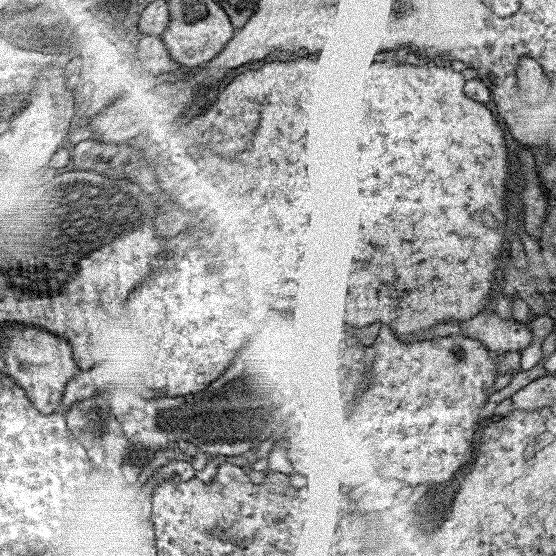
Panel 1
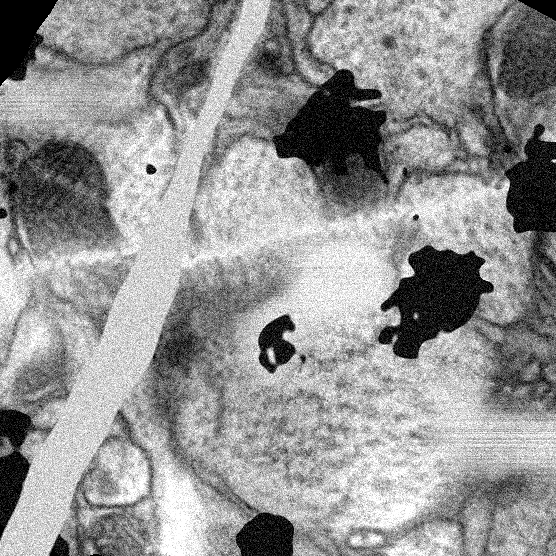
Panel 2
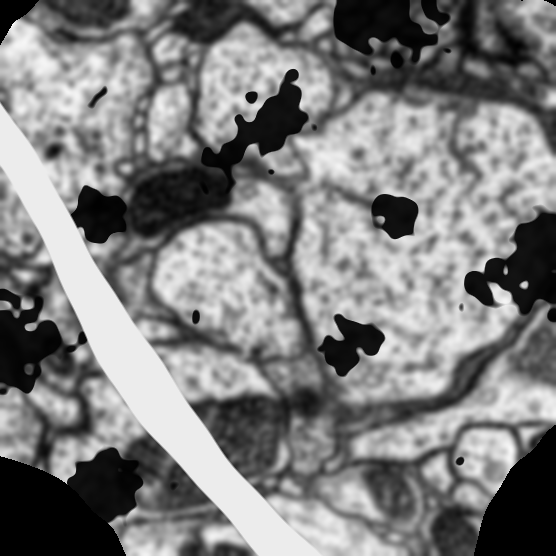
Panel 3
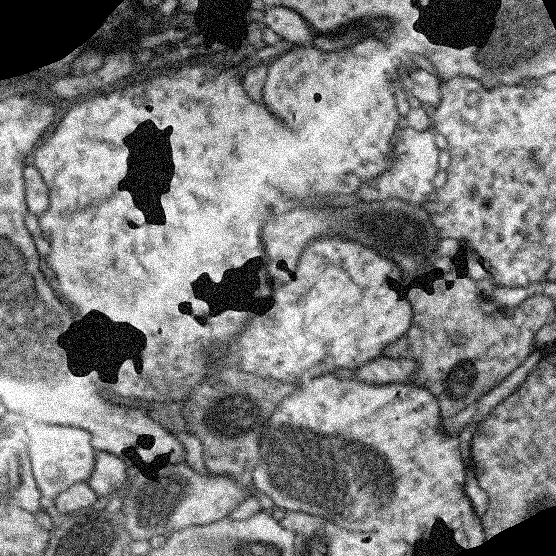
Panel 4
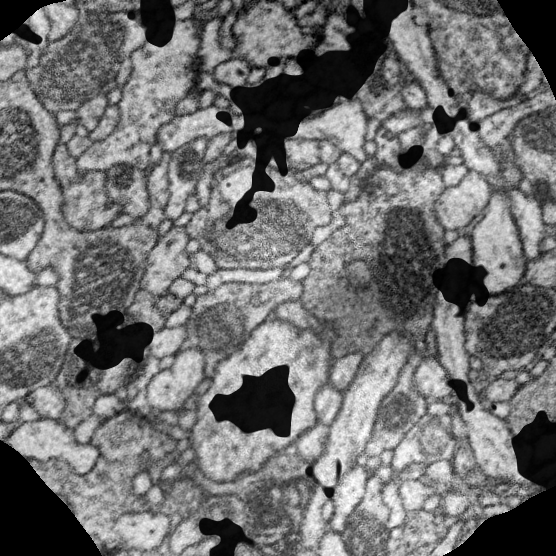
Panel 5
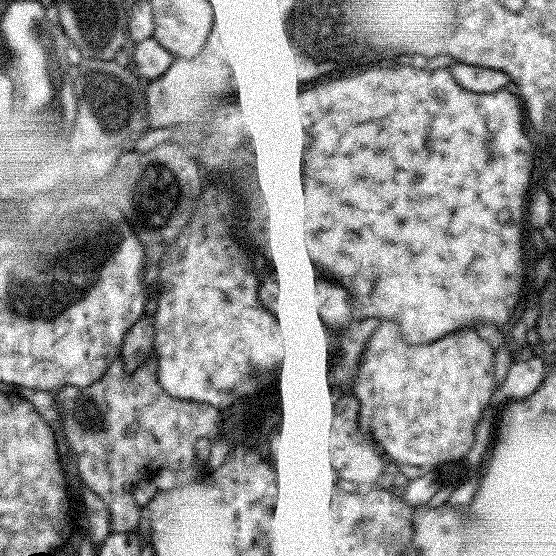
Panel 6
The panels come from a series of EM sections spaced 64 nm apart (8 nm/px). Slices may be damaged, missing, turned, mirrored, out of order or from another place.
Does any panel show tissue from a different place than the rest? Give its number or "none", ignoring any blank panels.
5

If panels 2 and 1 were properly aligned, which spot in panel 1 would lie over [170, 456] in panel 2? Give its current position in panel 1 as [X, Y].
[234, 68]

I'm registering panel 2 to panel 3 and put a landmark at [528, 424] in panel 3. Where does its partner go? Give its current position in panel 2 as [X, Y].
[152, 514]

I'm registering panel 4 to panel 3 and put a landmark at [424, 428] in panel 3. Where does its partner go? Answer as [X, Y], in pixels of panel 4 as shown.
[123, 434]

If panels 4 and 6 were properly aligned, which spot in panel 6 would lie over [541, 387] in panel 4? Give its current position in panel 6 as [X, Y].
[51, 489]

